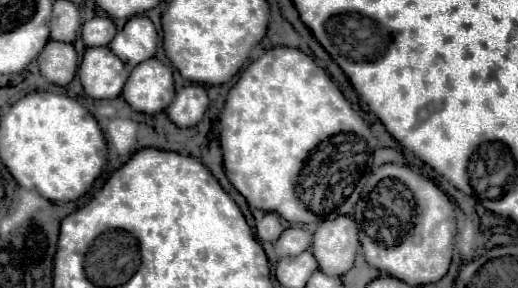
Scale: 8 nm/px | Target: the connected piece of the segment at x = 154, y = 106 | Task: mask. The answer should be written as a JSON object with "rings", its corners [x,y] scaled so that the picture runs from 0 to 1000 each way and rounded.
{"rings":[[[297,198],[270,219],[270,233],[255,240],[236,337],[263,385],[286,399],[317,385],[336,344],[332,240]]]}

